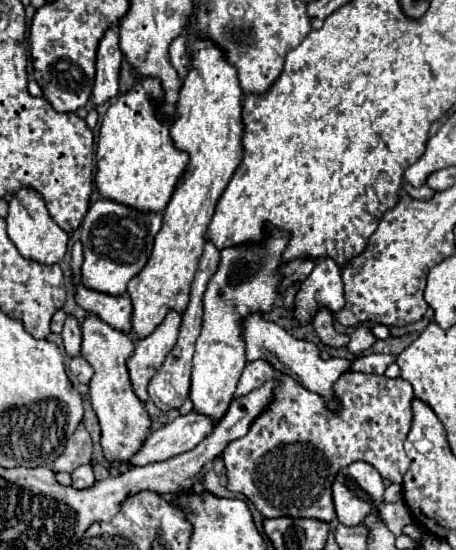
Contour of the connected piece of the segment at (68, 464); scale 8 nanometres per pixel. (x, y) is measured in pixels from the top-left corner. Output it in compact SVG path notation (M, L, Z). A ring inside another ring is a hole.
M79 423L77 431L71 435L71 439L65 445L65 451L55 459L53 471L67 471L67 473L71 473L79 465L91 461L91 451L93 451L91 435L87 433L85 425Z

